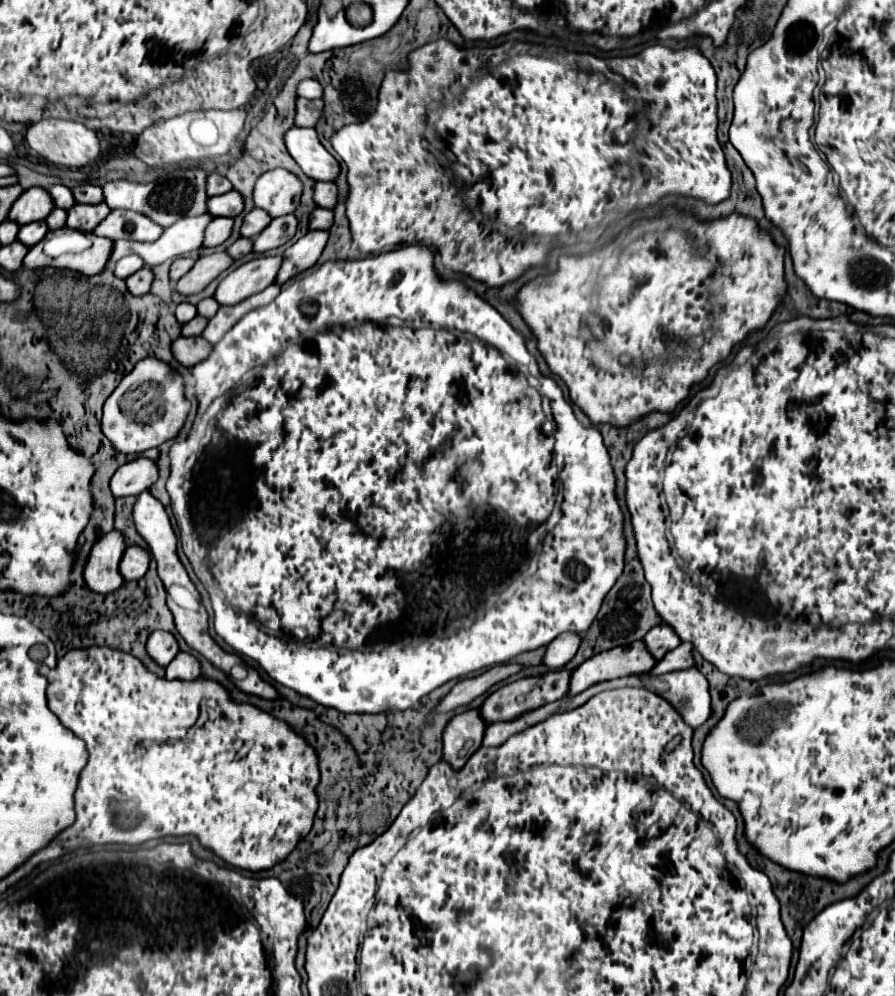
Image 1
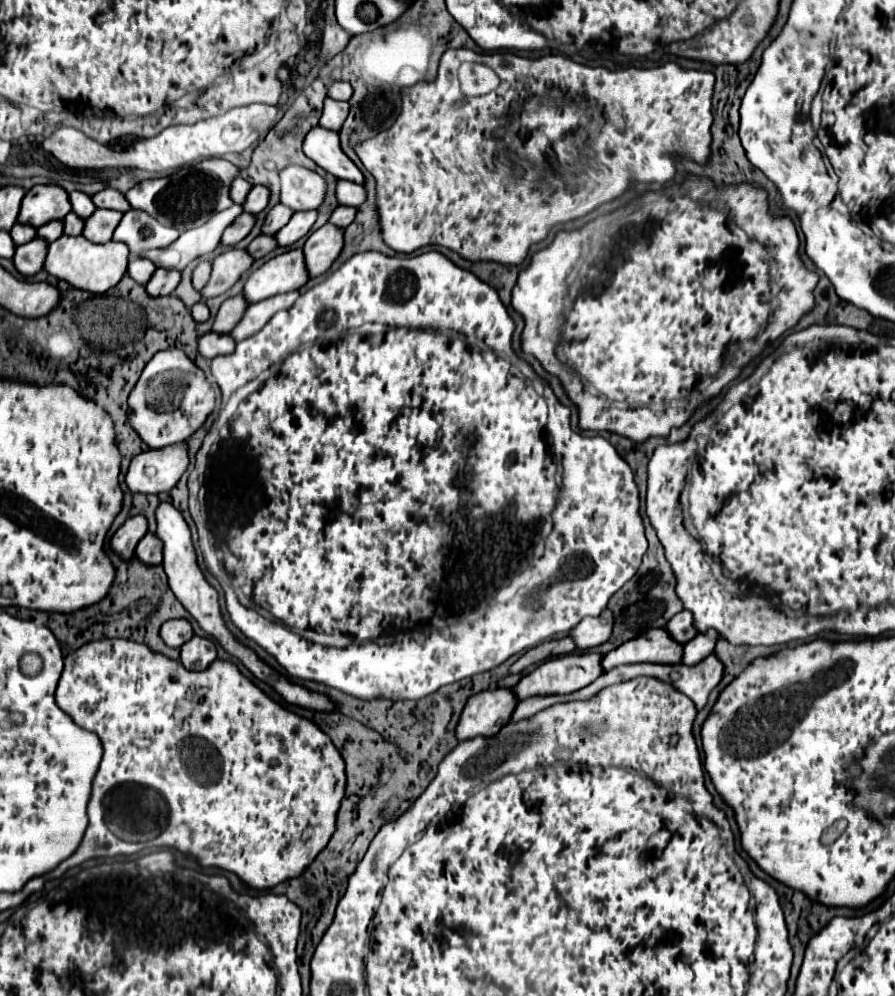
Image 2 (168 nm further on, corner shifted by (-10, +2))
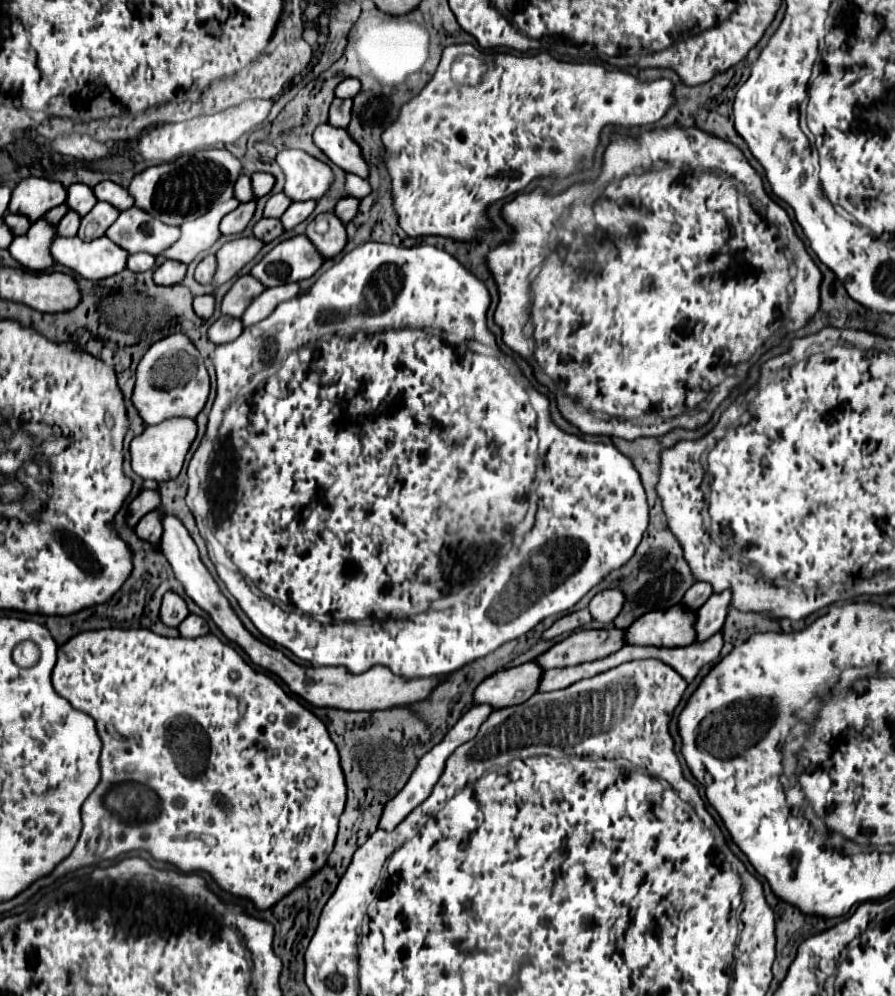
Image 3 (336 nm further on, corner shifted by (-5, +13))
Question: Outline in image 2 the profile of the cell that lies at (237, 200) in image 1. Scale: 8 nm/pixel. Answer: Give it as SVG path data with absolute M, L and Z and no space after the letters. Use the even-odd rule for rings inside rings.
M255 185L255 187L251 187L251 191L243 203L243 211L257 215L259 211L265 209L267 201L269 201L269 189L263 185Z

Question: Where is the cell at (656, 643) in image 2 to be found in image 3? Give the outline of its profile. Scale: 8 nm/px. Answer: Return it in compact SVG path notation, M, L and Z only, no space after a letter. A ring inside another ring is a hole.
M684 604L652 610L638 618L626 632L628 644L640 646L688 646L694 642L694 614Z

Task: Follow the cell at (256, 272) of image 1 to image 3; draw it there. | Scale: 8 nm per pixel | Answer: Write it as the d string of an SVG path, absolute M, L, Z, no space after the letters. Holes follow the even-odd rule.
M294 236L272 248L264 260L252 268L252 276L258 278L266 288L280 286L286 282L300 282L310 278L324 258L314 248L308 236ZM270 268L270 274L268 274Z

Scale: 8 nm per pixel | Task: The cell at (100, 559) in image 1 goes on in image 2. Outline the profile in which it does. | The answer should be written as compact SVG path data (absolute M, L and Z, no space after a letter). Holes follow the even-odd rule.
M141 515L129 517L117 529L117 533L111 537L111 549L119 557L123 557L123 561L127 561L127 557L133 557L135 547L143 539L145 533L147 533L147 521L145 521L145 517L141 517Z

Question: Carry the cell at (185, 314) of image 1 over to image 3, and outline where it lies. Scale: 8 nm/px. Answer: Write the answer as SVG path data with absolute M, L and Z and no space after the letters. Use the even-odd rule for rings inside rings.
M196 296L194 298L194 312L200 318L210 318L214 314L214 306L216 306L214 296Z

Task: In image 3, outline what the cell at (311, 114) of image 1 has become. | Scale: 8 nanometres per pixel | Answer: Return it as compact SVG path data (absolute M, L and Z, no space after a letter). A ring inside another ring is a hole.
M336 98L330 106L330 120L328 124L336 128L346 128L350 124L350 112L352 112L352 100L340 100Z

